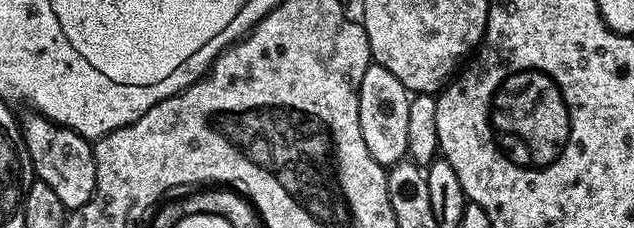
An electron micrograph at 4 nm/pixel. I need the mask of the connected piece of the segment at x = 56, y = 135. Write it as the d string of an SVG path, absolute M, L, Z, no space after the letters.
M32 114L28 121L23 121L22 131L35 179L46 182L46 186L62 198L62 206L66 209L75 210L90 202L96 185L93 145L74 130L62 128L39 114Z

